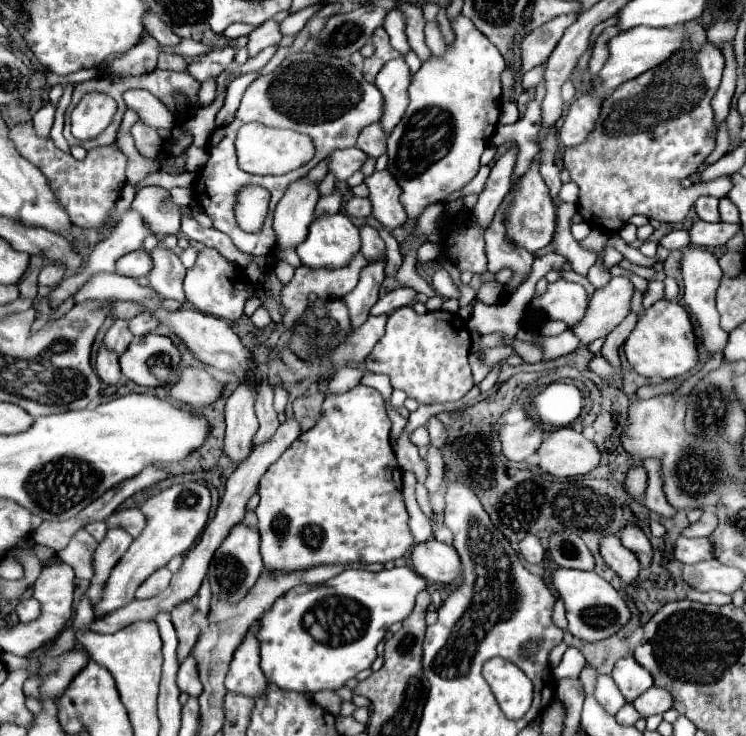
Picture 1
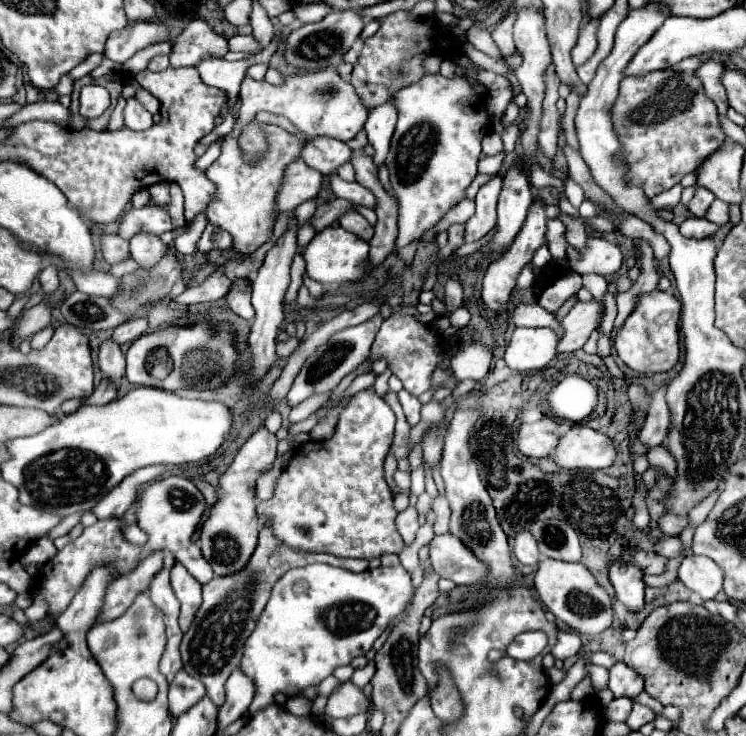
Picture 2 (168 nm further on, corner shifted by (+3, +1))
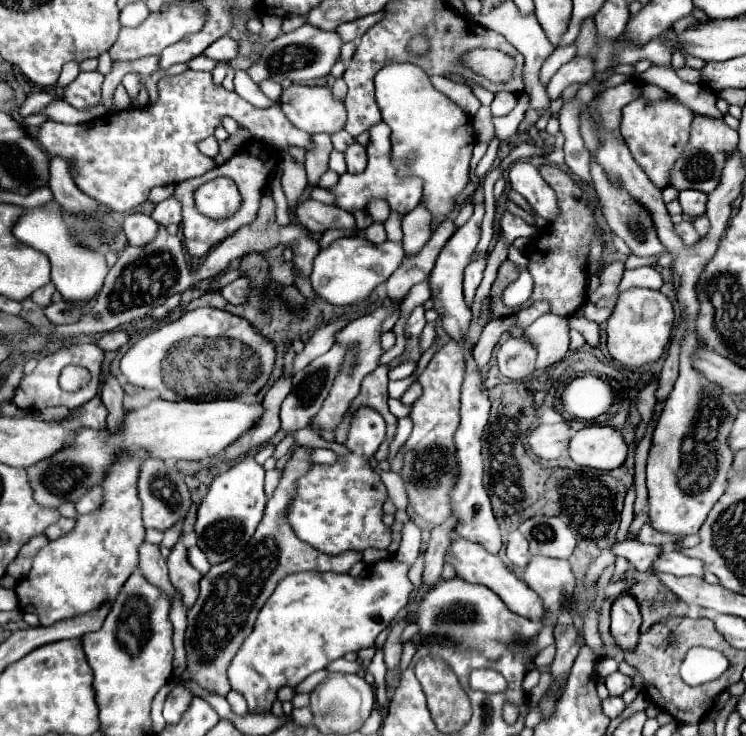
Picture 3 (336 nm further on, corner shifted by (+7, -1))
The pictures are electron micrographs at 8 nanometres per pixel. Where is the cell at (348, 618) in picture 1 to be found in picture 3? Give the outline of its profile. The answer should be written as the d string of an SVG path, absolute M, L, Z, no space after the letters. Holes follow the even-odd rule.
M386 558L376 562L374 568L366 568L366 572L360 576L332 572L298 572L286 576L260 610L252 634L246 638L228 668L232 690L240 692L246 698L250 712L264 714L270 712L280 686L300 684L306 676L326 668L346 652L372 648L378 634L392 624L392 620L410 600L414 584L408 578L408 570L410 564L398 562L396 558Z

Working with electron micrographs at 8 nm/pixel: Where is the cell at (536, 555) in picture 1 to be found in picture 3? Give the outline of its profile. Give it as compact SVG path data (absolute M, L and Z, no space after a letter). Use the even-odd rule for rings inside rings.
M514 530L510 536L508 536L508 544L506 544L506 556L508 560L514 564L514 566L520 566L524 568L528 562L530 562L530 552L528 552L528 540L518 532Z

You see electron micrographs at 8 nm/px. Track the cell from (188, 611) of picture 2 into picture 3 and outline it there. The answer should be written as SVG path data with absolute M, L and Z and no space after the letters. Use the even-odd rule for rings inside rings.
M178 542L170 556L168 556L168 570L170 570L170 582L182 592L184 604L190 608L198 598L198 582L202 574L188 562L188 548L184 542Z

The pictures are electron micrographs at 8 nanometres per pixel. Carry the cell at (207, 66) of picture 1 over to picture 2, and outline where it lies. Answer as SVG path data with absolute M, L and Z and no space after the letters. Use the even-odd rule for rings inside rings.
M192 20L186 30L174 40L170 52L172 68L196 66L206 58L222 58L228 52L224 36L216 34L204 20Z

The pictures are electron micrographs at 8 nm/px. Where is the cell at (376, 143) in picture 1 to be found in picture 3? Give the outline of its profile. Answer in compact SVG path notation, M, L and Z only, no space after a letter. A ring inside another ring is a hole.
M340 130L340 132L332 134L332 144L334 144L334 148L336 148L338 152L344 152L352 142L354 142L354 138L352 138L346 130Z

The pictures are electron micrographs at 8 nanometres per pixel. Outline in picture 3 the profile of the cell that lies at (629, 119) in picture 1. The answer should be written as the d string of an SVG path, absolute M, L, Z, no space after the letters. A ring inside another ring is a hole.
M630 102L622 110L622 126L620 132L640 168L648 174L648 178L658 186L664 188L668 184L668 174L676 158L680 156L684 144L688 142L692 124L692 110L682 102ZM672 130L672 132L668 132Z

